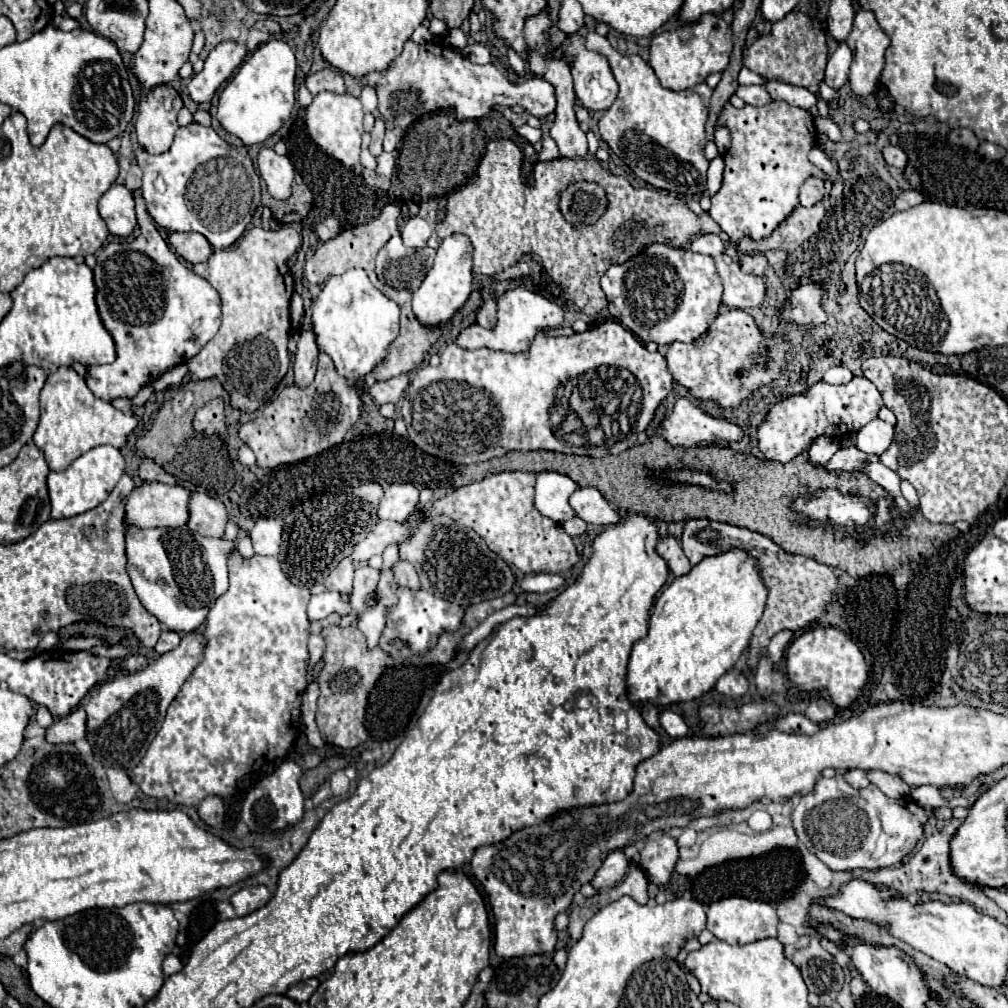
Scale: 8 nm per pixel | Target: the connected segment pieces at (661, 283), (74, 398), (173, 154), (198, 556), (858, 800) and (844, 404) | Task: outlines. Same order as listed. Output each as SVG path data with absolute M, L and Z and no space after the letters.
M658 242L648 244L640 254L632 256L624 264L612 264L600 278L600 286L608 298L610 314L642 342L690 344L708 330L708 326L718 316L722 304L722 282L716 272L712 256L696 254L684 248L670 248Z
M60 366L48 376L40 394L40 422L34 432L34 444L44 452L46 464L54 472L64 472L80 454L94 446L124 446L126 436L136 428L136 418L122 414L110 402L96 398L84 378L74 368Z
M192 122L190 126L178 128L170 150L154 156L148 154L144 148L136 148L136 162L144 174L142 192L146 208L160 228L172 232L200 232L214 248L228 248L242 236L248 222L252 220L252 202L254 194L260 192L260 178L248 156L248 148L230 146L216 134L212 126Z
M126 526L126 572L142 606L164 626L180 634L200 628L212 602L228 590L228 550L234 542L204 538L182 528L136 528Z
M836 774L834 778L820 778L814 790L802 796L792 812L792 826L798 840L832 870L890 868L896 862L902 862L914 850L916 842L922 838L922 828L926 820L928 816L924 814L924 810L910 798L888 798L874 784L856 790L844 780L842 774Z
M852 376L850 382L846 384L824 384L816 382L808 386L804 394L788 396L782 402L776 402L766 418L758 424L758 448L768 460L776 462L790 462L796 458L800 452L808 450L810 444L818 436L842 436L850 432L858 432L864 424L874 420L884 406L880 392L868 378Z

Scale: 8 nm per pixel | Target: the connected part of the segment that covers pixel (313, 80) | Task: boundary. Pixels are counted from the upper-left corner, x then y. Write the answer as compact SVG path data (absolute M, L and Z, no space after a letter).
M330 66L312 74L312 76L308 76L306 86L312 92L312 96L316 96L322 90L328 90L328 92L334 92L334 94L346 94L346 86L344 86L342 76Z

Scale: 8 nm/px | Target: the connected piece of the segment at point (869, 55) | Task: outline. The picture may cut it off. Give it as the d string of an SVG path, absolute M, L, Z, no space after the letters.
M858 10L846 44L854 54L848 80L850 88L856 96L868 98L870 94L874 94L880 72L884 68L888 36L880 30L872 12Z

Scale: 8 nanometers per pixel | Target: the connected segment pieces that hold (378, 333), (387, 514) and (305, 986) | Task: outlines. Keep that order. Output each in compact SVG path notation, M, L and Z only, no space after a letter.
M348 270L340 276L332 276L322 288L320 296L312 306L312 328L316 330L316 340L320 350L332 358L338 374L348 380L362 380L366 374L370 374L378 364L386 360L388 346L398 336L398 316L400 316L398 304L380 294L370 284L370 278L364 270Z
M390 484L384 490L382 502L378 506L380 520L404 522L418 504L418 488L414 484Z
M308 978L304 982L298 982L296 986L290 986L290 990L286 992L286 996L290 996L296 1002L308 1002L308 998L318 988L318 984L320 984L318 978Z

